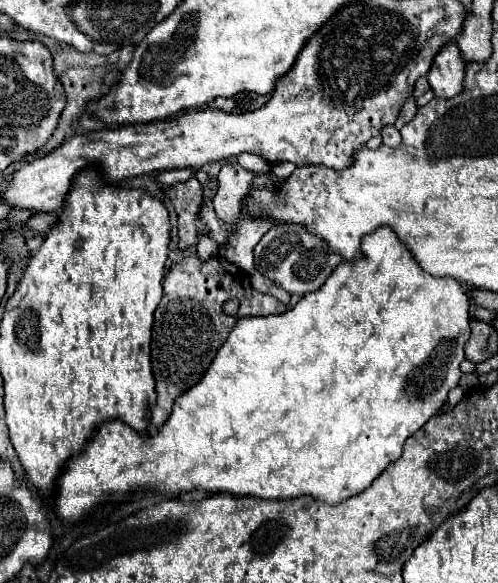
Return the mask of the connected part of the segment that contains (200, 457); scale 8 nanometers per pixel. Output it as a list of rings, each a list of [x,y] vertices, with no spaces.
[[[379,227],[373,233],[361,239],[361,259],[355,261],[341,261],[329,279],[323,283],[321,289],[311,291],[299,299],[293,309],[287,309],[281,315],[265,315],[265,317],[243,317],[237,321],[233,331],[229,333],[225,345],[217,351],[211,367],[207,369],[205,377],[187,393],[177,397],[173,405],[173,413],[167,423],[155,435],[139,435],[135,429],[125,425],[123,421],[107,421],[99,427],[95,437],[89,441],[85,451],[71,457],[65,465],[61,479],[57,481],[55,489],[55,509],[51,515],[61,521],[61,525],[69,527],[85,519],[97,505],[105,501],[121,501],[129,491],[161,491],[167,497],[175,493],[193,491],[197,487],[207,489],[209,493],[215,491],[229,491],[235,495],[255,495],[265,499],[293,499],[299,495],[313,495],[313,499],[325,503],[341,503],[343,499],[361,493],[371,485],[373,479],[381,475],[393,461],[397,461],[403,453],[403,445],[407,437],[411,437],[417,429],[421,429],[447,401],[447,393],[457,387],[461,377],[459,363],[465,359],[463,347],[471,333],[471,315],[469,315],[469,297],[463,285],[451,277],[433,277],[421,269],[415,261],[407,245],[397,237],[393,229]]]

